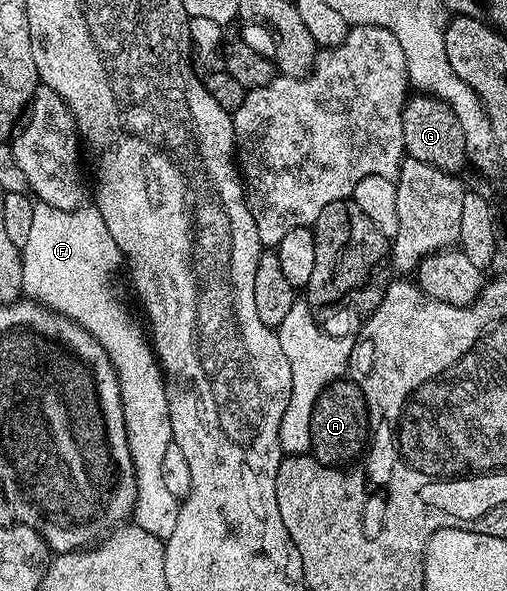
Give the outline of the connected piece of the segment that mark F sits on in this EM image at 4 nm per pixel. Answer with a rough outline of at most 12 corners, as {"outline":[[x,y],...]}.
{"outline":[[35,203],[22,290],[104,346],[118,376],[137,528],[164,542],[174,435],[147,337],[110,289],[97,207]]}

